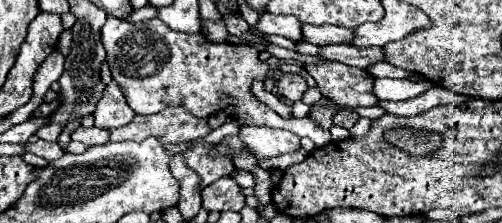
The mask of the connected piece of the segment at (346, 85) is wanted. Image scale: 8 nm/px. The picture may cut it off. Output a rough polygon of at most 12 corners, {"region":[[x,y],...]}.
{"region":[[340,62],[306,64],[322,96],[374,106],[374,78]]}

